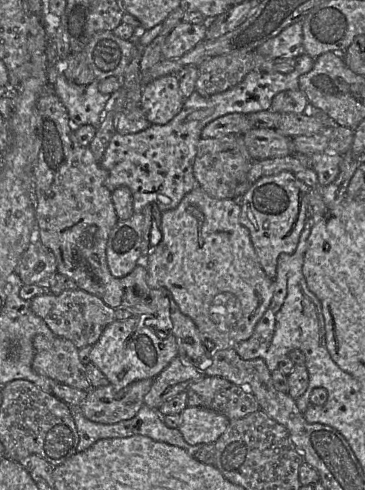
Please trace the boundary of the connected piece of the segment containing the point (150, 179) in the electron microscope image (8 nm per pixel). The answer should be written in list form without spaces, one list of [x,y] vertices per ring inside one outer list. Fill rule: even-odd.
[[[302,22],[285,28],[276,37],[256,50],[271,58],[295,58],[296,66],[290,73],[251,71],[236,86],[209,97],[194,91],[185,99],[181,111],[167,124],[151,124],[138,133],[114,133],[99,164],[108,172],[105,186],[113,192],[120,186],[128,187],[133,195],[133,210],[142,213],[146,205],[155,203],[160,211],[172,210],[183,197],[196,187],[193,165],[202,129],[211,121],[231,113],[251,114],[269,111],[275,95],[282,91],[299,90],[299,78],[314,67],[314,60],[305,54]]]

